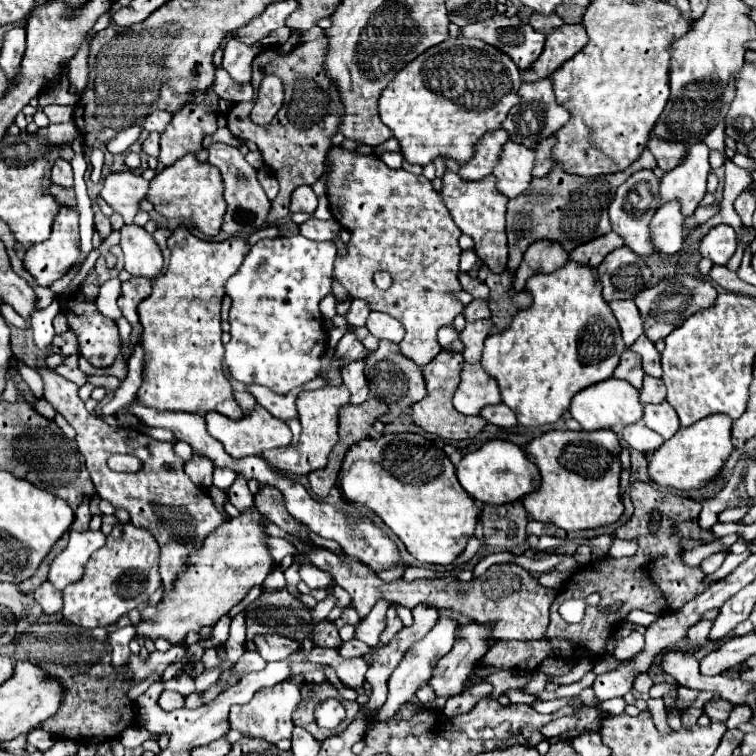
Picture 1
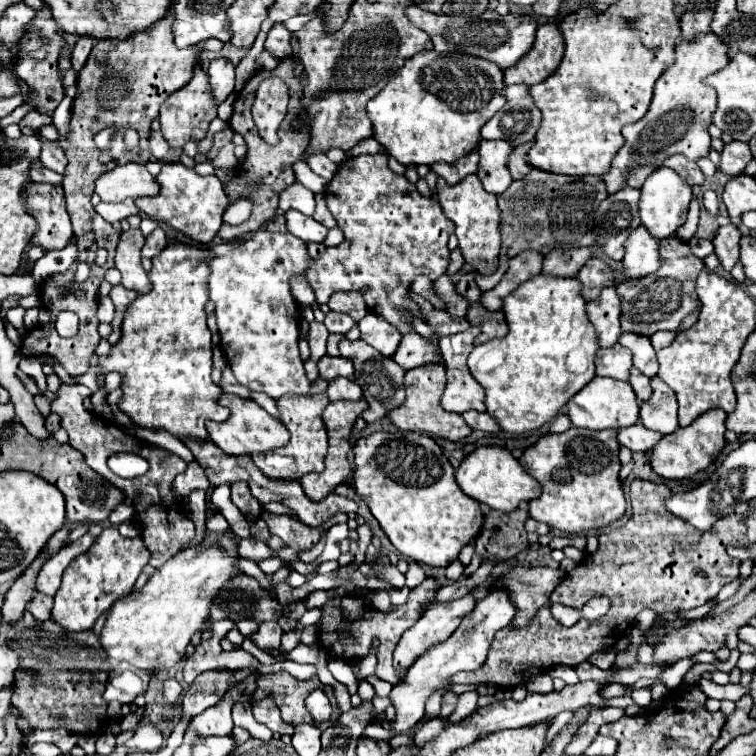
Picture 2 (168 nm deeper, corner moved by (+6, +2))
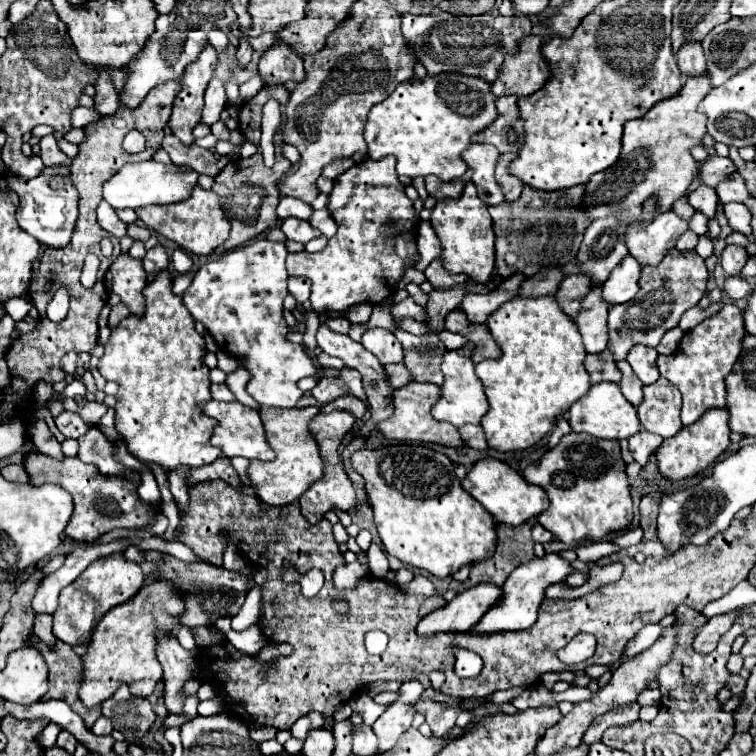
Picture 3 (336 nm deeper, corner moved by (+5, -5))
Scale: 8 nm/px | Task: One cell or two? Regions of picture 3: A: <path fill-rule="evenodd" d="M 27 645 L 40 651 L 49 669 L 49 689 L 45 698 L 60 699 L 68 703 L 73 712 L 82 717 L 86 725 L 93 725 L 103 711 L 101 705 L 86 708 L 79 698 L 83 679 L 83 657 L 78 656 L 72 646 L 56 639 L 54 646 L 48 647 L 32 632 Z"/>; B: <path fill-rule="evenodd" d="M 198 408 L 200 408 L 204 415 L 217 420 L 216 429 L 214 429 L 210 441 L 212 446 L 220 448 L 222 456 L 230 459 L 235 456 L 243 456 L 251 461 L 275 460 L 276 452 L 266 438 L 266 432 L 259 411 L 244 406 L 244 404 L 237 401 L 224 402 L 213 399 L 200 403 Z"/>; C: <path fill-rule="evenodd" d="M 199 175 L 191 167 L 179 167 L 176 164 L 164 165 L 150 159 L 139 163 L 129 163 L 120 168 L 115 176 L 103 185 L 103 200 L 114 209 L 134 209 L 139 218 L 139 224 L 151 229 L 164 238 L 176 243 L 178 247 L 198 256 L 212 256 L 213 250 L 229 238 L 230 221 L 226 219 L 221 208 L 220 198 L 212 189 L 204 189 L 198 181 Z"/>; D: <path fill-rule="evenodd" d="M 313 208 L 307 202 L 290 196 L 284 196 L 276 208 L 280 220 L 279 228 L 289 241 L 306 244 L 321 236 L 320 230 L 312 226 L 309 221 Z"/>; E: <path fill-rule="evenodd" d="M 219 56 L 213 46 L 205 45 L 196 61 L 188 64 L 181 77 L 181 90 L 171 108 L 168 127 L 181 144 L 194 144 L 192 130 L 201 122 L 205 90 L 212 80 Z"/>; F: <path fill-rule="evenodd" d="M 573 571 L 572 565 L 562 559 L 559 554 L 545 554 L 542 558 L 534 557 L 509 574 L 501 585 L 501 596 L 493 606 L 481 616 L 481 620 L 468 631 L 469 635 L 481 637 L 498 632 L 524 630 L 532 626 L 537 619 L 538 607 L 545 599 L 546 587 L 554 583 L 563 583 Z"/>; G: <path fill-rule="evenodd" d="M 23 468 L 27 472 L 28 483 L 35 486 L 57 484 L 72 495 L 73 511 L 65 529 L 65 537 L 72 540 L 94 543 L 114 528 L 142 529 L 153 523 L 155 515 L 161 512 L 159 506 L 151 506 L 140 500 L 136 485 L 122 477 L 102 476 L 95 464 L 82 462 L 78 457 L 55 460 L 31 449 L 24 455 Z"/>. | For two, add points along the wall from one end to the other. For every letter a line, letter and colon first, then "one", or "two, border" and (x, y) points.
A: one
B: one
C: two, border (196, 182), (186, 198), (165, 205), (150, 204), (135, 209)
D: two, border (280, 221), (291, 216), (308, 221)
E: one
F: one
G: one

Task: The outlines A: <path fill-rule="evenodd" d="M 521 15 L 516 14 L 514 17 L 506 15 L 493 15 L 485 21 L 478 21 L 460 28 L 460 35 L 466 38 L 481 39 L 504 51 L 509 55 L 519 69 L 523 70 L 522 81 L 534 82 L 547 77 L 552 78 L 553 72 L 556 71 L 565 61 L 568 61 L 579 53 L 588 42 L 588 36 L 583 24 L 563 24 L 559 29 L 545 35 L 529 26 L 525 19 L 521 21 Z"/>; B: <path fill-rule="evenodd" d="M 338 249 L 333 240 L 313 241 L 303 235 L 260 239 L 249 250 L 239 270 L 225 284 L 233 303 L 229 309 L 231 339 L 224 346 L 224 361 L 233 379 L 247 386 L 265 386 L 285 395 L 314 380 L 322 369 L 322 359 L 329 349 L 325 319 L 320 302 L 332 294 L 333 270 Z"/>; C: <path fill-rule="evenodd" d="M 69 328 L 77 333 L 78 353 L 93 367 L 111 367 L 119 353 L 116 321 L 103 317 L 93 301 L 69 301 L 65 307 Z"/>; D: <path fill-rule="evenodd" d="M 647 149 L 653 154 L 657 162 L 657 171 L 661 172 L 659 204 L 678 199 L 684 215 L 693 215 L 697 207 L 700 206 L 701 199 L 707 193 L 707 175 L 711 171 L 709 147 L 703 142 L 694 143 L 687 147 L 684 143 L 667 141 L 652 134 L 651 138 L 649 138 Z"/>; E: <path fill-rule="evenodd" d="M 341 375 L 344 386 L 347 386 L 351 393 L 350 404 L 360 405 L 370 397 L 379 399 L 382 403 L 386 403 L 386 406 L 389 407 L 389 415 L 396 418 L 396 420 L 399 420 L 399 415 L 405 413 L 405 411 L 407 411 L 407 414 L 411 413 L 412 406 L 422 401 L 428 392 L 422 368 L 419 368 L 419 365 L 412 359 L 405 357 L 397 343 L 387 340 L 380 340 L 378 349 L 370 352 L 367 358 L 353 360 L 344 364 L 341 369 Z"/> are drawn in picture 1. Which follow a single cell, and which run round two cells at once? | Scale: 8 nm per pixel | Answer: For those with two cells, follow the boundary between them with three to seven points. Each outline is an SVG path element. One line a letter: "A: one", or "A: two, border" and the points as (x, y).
A: two, border (546, 35), (543, 48), (537, 58), (523, 71)
B: one
C: one
D: two, border (687, 147), (680, 161), (673, 168), (661, 173)
E: two, border (366, 358), (363, 372), (371, 396)

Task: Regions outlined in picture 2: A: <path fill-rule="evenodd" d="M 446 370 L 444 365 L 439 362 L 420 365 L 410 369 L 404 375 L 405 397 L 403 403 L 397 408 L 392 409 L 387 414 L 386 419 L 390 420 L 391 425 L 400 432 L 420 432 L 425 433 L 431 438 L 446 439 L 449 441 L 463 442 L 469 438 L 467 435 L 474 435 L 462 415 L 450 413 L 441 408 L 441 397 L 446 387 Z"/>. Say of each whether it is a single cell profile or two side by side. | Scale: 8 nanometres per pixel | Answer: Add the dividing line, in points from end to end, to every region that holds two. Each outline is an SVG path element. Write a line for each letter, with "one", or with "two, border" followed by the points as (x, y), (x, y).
A: one

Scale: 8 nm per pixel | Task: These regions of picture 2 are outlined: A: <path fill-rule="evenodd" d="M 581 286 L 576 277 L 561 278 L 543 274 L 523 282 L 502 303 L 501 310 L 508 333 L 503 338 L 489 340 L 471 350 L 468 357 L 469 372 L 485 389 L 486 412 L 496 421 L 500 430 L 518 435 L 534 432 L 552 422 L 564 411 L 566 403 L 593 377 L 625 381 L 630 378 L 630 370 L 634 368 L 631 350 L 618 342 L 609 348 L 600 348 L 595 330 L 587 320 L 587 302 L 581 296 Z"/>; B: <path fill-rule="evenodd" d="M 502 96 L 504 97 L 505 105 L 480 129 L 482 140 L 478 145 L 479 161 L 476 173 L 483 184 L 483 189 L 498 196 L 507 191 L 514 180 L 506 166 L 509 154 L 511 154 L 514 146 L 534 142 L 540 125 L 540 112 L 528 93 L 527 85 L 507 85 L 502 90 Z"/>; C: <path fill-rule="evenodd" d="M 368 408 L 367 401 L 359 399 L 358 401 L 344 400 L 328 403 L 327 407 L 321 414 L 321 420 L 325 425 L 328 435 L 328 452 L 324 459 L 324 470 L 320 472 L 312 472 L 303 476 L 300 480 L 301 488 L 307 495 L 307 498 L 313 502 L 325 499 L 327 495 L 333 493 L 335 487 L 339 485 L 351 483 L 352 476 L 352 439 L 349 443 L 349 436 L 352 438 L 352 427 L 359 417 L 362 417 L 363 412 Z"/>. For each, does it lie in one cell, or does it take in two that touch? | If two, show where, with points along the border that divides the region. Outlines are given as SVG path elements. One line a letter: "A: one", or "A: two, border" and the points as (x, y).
A: two, border (599, 347), (594, 357), (594, 372), (596, 375)
B: two, border (482, 139), (502, 139), (513, 146)
C: one

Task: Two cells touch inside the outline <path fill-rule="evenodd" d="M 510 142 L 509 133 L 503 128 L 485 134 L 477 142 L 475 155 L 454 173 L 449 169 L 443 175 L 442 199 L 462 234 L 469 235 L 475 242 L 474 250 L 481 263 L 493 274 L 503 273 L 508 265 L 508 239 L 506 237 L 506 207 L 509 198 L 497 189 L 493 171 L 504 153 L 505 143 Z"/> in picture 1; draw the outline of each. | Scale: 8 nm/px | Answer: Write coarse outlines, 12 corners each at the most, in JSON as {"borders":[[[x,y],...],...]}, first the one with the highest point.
{"borders":[[[509,133],[485,134],[459,176],[478,181],[492,175],[504,153]],[[449,169],[442,199],[493,274],[508,265],[506,207],[495,176]]]}

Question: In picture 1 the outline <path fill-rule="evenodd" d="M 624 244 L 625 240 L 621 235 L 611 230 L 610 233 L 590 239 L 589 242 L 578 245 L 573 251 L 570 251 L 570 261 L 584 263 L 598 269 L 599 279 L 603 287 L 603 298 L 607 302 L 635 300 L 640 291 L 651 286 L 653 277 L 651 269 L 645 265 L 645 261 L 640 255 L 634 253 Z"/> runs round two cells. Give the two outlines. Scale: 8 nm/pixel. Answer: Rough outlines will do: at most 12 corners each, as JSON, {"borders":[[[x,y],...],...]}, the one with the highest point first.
{"borders":[[[611,230],[570,251],[570,261],[597,267],[625,240]],[[627,245],[596,268],[607,302],[635,300],[651,269]]]}

